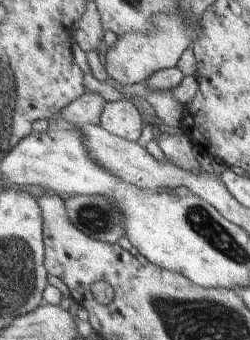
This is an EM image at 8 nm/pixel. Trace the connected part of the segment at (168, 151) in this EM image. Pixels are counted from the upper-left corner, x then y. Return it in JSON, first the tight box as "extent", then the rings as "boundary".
{"extent":[157,133,201,174],"boundary":[[[164,133],[159,136],[157,142],[159,142],[159,148],[168,161],[175,164],[177,168],[183,168],[183,170],[193,172],[193,174],[201,172],[201,166],[193,155],[194,143],[188,135],[177,136],[177,134],[168,135]]]}

